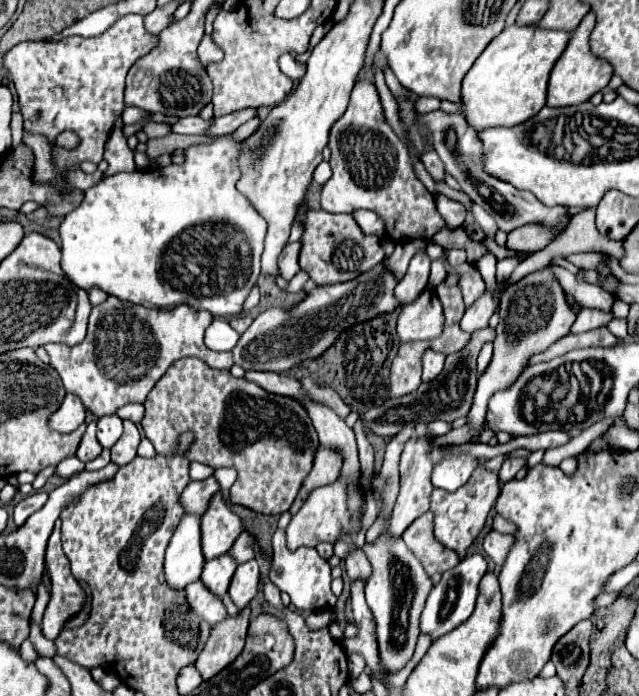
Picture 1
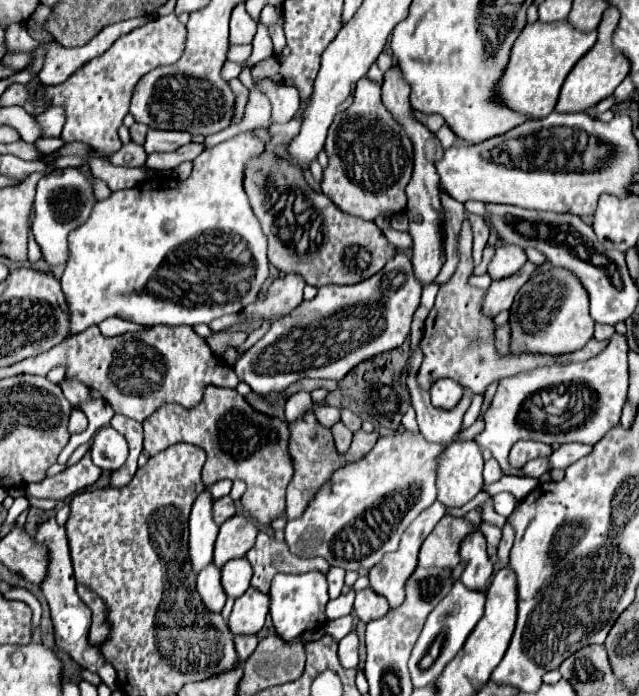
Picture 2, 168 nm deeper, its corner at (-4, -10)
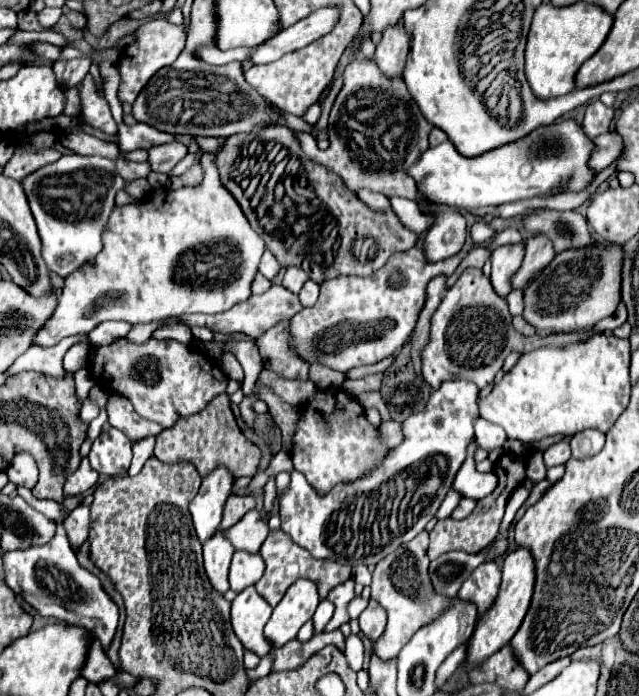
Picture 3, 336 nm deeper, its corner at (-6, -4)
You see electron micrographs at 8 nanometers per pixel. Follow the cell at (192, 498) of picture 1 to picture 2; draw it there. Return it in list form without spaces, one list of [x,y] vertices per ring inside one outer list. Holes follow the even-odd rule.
[[[223,496],[223,498],[219,498],[219,500],[213,500],[213,520],[215,520],[215,524],[223,524],[227,518],[231,518],[233,514],[235,514],[237,510],[235,510],[235,504],[233,504],[233,500],[229,498],[229,496]]]

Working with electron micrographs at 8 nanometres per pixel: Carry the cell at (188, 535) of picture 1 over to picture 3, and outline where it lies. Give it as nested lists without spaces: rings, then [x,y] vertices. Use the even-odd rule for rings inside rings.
[[[217,466],[203,478],[199,494],[191,500],[189,512],[193,516],[193,526],[201,542],[213,536],[223,518],[223,506],[231,496],[233,474],[227,466]]]

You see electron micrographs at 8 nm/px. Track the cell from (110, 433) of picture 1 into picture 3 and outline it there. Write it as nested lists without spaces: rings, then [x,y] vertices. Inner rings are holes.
[[[105,428],[99,438],[93,442],[93,448],[89,452],[89,462],[93,470],[107,476],[125,476],[131,466],[131,440],[121,434],[121,430]]]

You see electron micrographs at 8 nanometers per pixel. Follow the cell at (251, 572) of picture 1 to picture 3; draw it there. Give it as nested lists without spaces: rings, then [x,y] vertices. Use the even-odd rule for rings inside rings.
[[[253,586],[239,592],[231,604],[231,622],[237,638],[245,650],[255,652],[259,658],[271,650],[263,638],[263,626],[271,618],[271,612],[273,608],[257,594]]]

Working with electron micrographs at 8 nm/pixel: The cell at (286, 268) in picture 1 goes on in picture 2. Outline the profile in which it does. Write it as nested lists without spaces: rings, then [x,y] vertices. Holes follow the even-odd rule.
[[[293,272],[275,278],[263,302],[253,302],[247,308],[243,308],[245,320],[249,318],[265,318],[273,322],[279,320],[303,300],[303,286],[305,286],[303,278]]]

